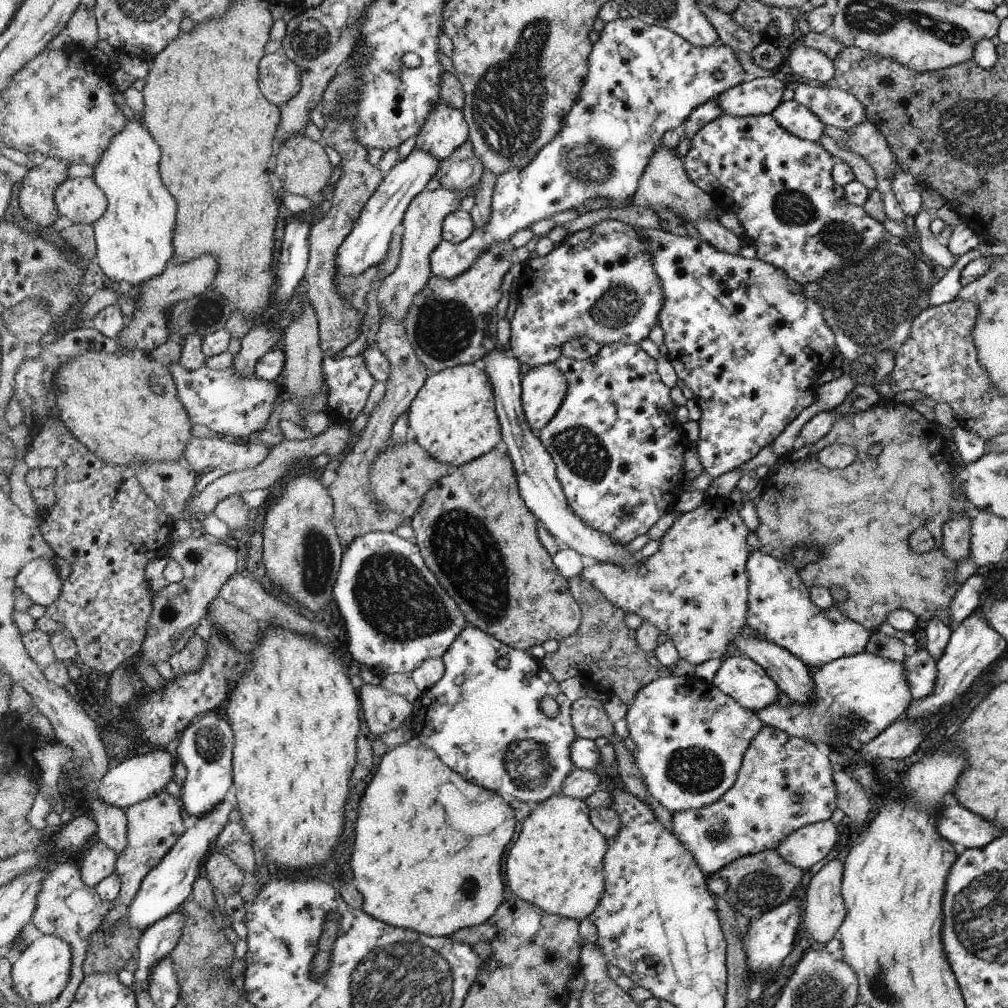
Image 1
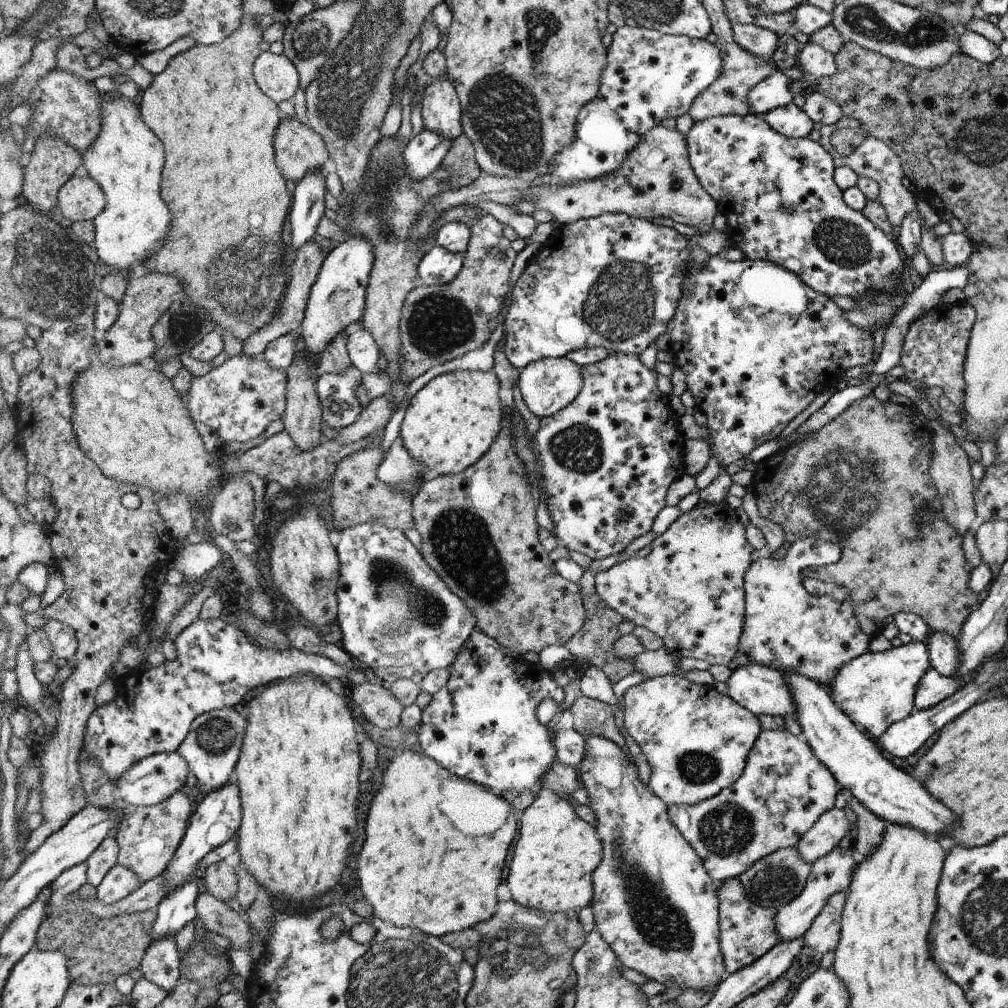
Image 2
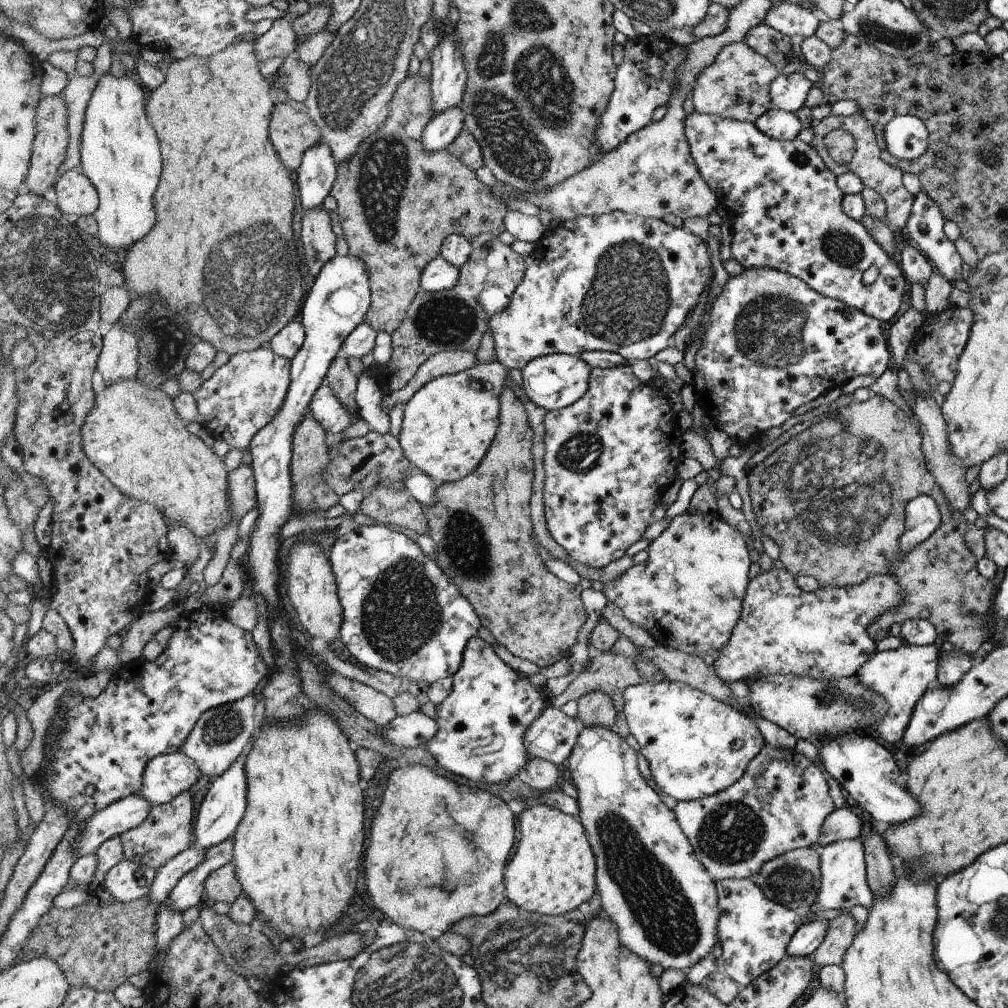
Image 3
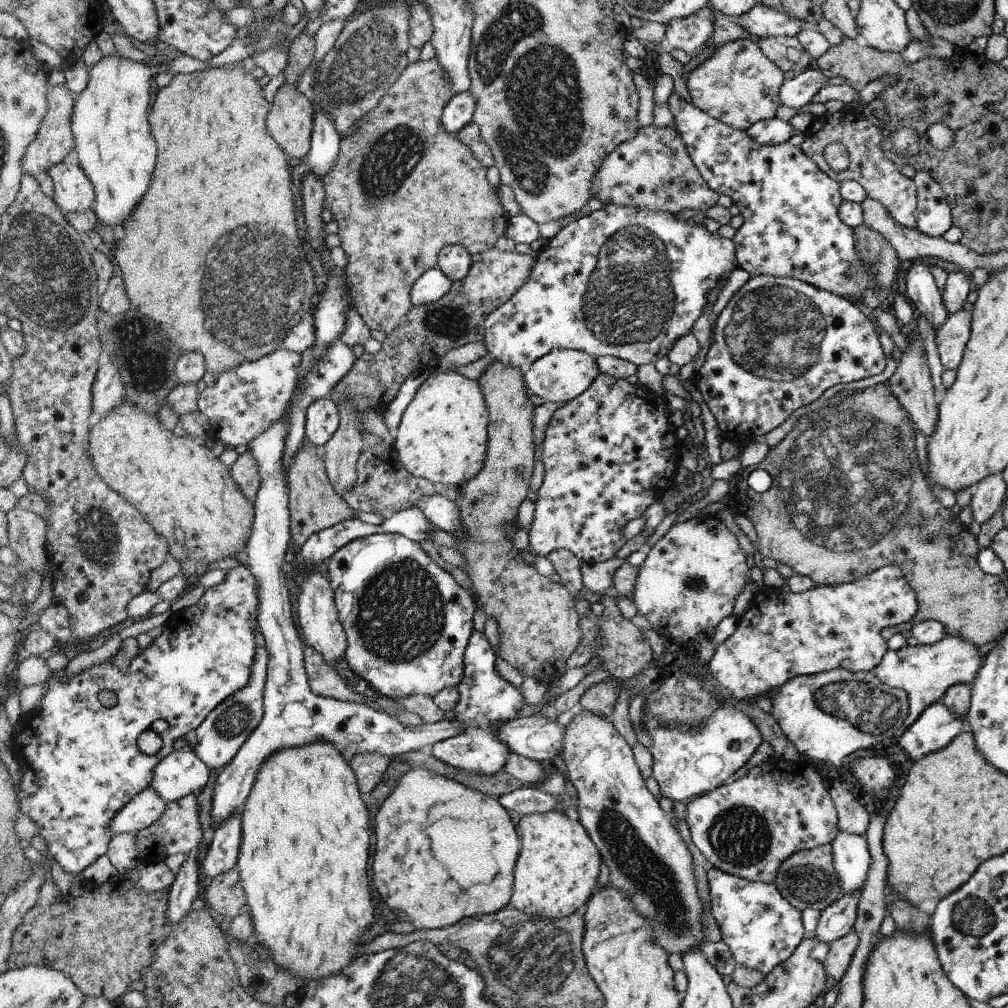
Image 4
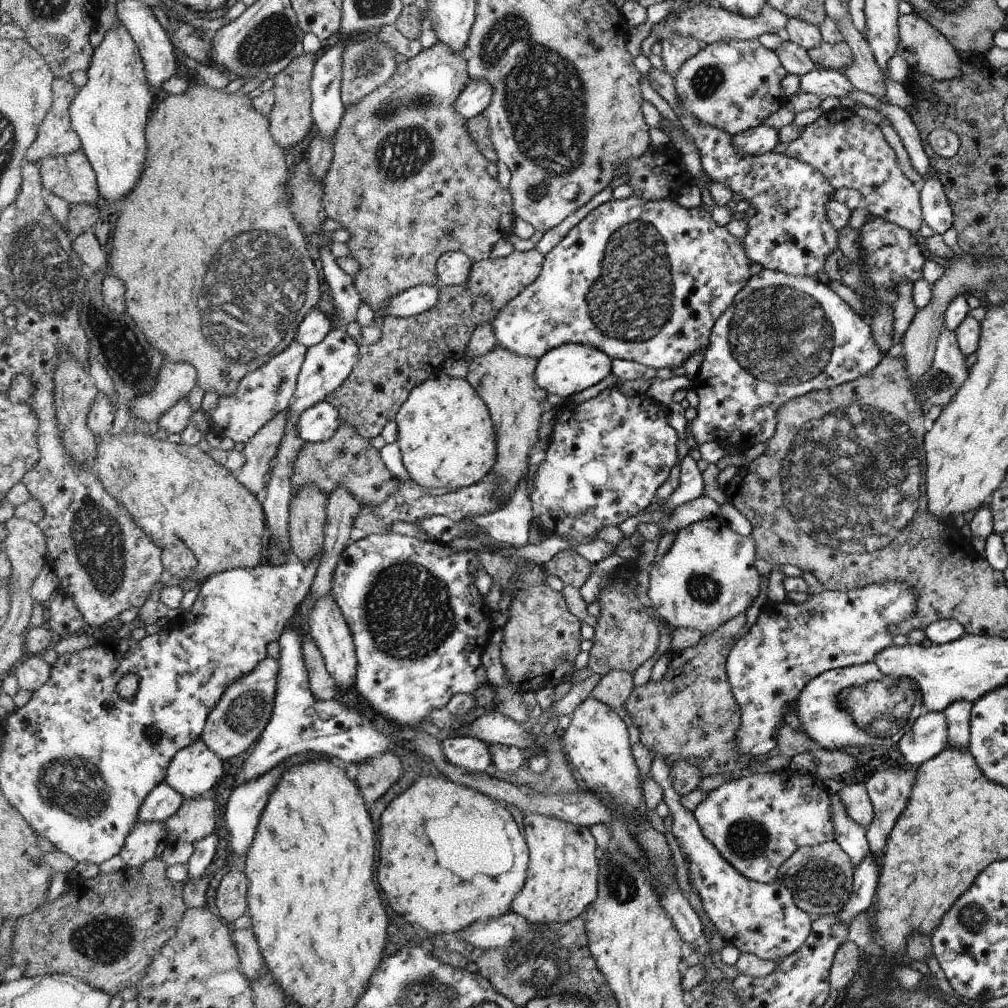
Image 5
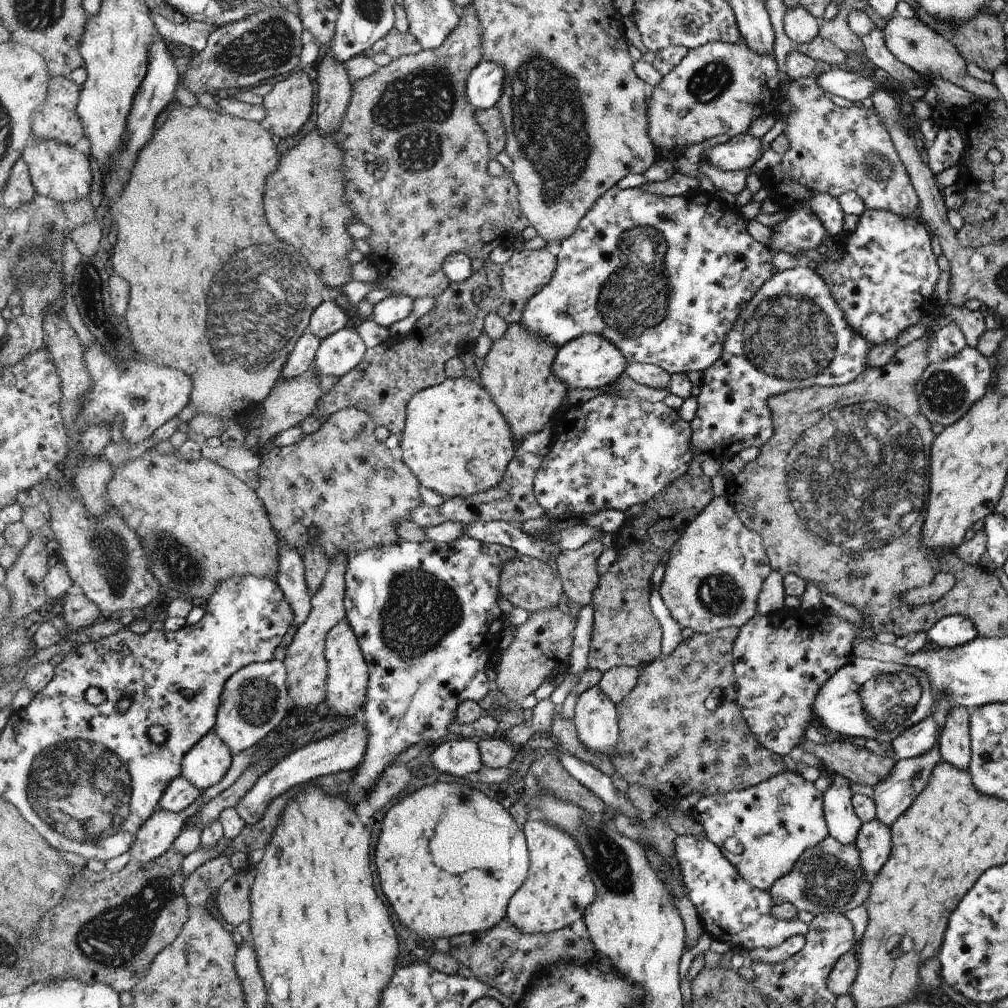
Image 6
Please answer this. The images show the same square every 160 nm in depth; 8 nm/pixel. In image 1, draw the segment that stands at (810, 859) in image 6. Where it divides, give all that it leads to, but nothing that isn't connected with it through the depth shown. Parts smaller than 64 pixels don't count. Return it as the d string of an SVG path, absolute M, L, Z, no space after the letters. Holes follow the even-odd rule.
M767 850L738 859L718 875L728 885L724 897L740 916L753 920L788 901L800 884L804 870L789 863L778 850Z

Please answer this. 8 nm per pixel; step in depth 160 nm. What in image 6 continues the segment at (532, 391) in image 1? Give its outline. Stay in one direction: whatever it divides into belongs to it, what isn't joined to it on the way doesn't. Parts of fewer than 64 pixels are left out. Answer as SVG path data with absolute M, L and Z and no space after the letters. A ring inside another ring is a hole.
M584 334L562 347L554 358L553 372L570 389L600 389L617 382L628 365L628 360L609 339L598 334Z

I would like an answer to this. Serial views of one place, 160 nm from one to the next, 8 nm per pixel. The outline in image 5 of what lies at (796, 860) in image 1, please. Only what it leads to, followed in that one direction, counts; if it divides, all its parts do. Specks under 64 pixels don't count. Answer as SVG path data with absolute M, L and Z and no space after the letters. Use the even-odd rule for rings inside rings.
M864 784L844 786L838 791L838 798L842 800L850 820L867 830L873 822L874 810Z

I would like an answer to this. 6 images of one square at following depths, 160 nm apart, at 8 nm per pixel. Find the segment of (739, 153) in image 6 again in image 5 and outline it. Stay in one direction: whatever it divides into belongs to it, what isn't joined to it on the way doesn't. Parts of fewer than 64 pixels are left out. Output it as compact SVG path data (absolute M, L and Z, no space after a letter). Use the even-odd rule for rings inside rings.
M761 125L732 136L732 144L736 146L736 150L742 150L742 154L759 156L773 152L780 142L778 131L776 128Z

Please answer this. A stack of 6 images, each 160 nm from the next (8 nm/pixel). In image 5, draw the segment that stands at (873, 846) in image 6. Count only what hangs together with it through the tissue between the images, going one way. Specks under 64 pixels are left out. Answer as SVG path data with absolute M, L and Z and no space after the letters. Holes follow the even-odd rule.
M869 852L853 874L853 895L850 901L836 914L846 926L850 926L856 916L860 916L873 905L880 875L881 862L878 864L878 858L874 858Z

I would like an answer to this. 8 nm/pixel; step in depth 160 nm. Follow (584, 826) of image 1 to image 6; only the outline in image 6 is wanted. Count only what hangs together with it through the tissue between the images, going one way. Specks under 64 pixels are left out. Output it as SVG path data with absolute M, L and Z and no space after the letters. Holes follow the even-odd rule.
M539 817L530 818L522 830L528 840L529 877L514 894L505 918L519 932L526 933L550 933L572 927L572 922L584 918L585 911L597 899L597 886L590 875L585 852L568 831Z

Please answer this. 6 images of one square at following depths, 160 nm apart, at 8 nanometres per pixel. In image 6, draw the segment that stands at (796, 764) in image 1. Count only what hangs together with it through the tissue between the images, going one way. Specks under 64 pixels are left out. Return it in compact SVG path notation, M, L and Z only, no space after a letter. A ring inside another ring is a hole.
M785 771L761 784L750 786L749 789L704 796L696 804L693 814L702 824L707 839L721 848L725 858L737 868L742 878L750 886L770 891L782 877L794 869L798 858L807 849L817 846L828 837L829 828L826 828L825 814L822 814L822 794L798 772Z

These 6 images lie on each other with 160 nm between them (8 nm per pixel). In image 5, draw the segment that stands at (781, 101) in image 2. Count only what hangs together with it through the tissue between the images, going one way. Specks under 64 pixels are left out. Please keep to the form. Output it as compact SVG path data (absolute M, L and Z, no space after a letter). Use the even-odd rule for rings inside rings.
M816 66L810 70L809 74L800 76L799 91L811 93L815 96L824 98L832 96L840 99L848 97L852 90L856 89L853 88L845 74L834 69L822 69Z

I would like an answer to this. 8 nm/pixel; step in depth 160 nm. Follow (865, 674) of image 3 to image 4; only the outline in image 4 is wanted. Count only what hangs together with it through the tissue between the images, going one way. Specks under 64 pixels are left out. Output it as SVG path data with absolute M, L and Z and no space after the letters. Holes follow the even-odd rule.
M947 636L943 640L932 645L916 645L910 643L900 650L888 650L882 658L881 665L873 669L877 680L885 683L886 686L894 689L904 690L909 695L909 714L902 728L894 734L899 738L901 734L934 702L942 701L946 690L950 686L958 684L971 685L974 678L977 678L978 670L981 670L987 649L978 648L972 642L964 638Z

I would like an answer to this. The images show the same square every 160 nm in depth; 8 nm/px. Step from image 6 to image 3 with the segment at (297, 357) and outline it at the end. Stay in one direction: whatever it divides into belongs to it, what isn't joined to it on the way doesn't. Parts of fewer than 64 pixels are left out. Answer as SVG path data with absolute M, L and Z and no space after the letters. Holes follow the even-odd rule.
M258 348L250 352L232 355L226 364L215 370L213 375L203 381L198 390L193 392L201 420L215 439L225 440L232 449L248 449L254 436L280 412L281 406L292 384L292 362L282 355L274 354L272 349Z

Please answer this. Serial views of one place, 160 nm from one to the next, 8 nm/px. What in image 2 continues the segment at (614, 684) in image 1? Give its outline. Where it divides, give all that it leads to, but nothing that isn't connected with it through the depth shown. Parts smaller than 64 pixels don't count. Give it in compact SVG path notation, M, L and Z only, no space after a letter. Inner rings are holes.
M597 594L591 597L585 598L586 610L589 611L589 618L586 621L585 628L581 630L572 640L565 644L565 647L572 653L572 656L578 658L578 662L573 660L563 660L561 663L565 665L565 668L572 668L577 672L584 672L586 666L594 665L602 669L602 672L606 673L606 676L611 680L614 685L619 680L622 680L627 674L633 674L636 670L636 666L633 664L635 661L632 659L619 659L616 656L616 648L614 644L620 640L620 634L618 633L618 625L620 622L626 622L618 611L612 610L609 605L604 602Z

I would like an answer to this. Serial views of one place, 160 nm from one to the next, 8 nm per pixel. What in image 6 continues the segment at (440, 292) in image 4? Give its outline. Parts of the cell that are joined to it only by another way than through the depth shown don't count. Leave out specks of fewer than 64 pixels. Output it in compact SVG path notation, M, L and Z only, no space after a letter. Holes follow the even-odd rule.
M403 293L388 296L374 306L370 320L374 320L383 328L389 328L395 322L400 322L410 316L414 308L414 301L414 298Z

